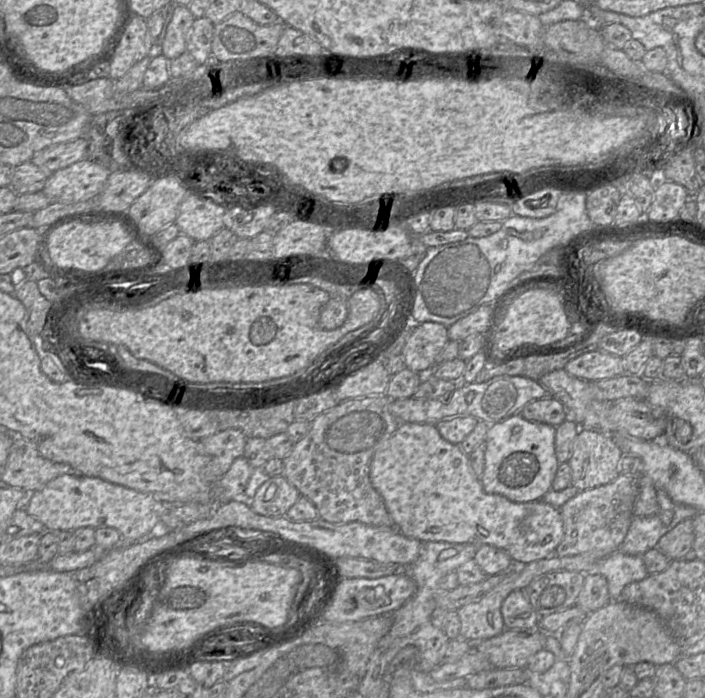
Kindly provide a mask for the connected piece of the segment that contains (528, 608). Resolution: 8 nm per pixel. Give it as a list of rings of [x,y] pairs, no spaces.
[[[526,588],[512,591],[504,600],[502,611],[506,627],[510,629],[534,628],[541,618],[531,604]]]

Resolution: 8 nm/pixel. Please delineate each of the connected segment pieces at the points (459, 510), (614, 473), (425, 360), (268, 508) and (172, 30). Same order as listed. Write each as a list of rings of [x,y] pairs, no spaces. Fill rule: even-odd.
[[[401,422],[384,446],[375,452],[369,466],[369,477],[372,486],[384,500],[388,513],[393,520],[394,527],[406,537],[417,539],[421,542],[444,541],[450,543],[493,544],[504,549],[514,563],[527,564],[553,555],[563,539],[564,519],[558,508],[547,504],[542,499],[521,503],[511,501],[502,495],[487,493],[480,478],[476,477],[470,469],[469,455],[462,451],[459,444],[453,444],[445,440],[439,433],[436,425],[433,424]]]
[[[580,428],[568,461],[571,485],[584,491],[612,482],[621,474],[622,456],[611,435],[597,429]]]
[[[432,321],[420,323],[405,343],[405,367],[416,373],[428,373],[448,341],[446,326]]]
[[[283,475],[275,476],[257,489],[251,508],[266,517],[285,516],[299,497],[300,493],[297,488]]]
[[[175,5],[171,21],[160,46],[160,53],[168,59],[174,59],[187,51],[187,35],[194,21],[195,17],[188,6]]]

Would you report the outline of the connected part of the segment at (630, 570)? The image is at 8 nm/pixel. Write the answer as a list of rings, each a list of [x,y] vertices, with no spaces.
[[[622,551],[600,559],[596,570],[607,579],[610,601],[618,600],[628,584],[649,575],[641,555],[628,555]]]

